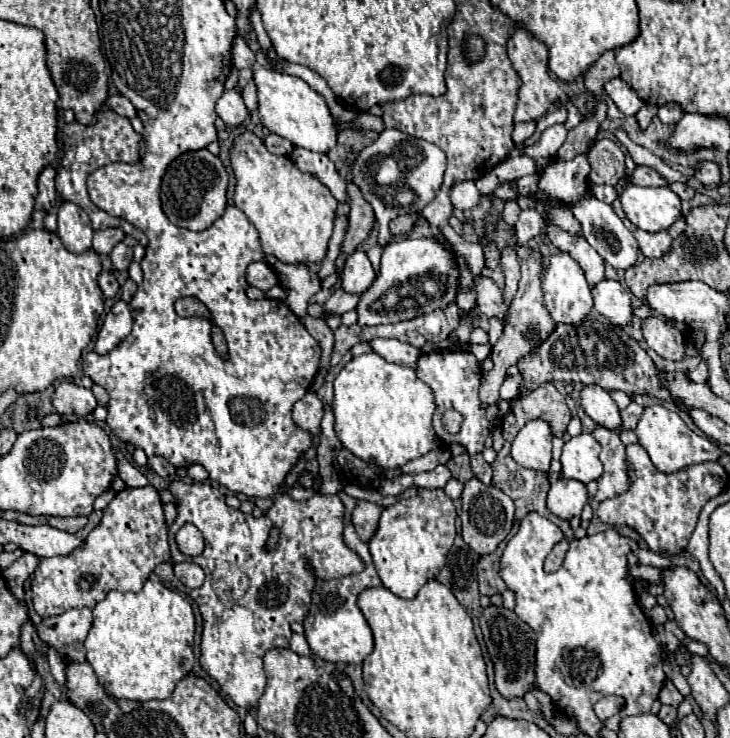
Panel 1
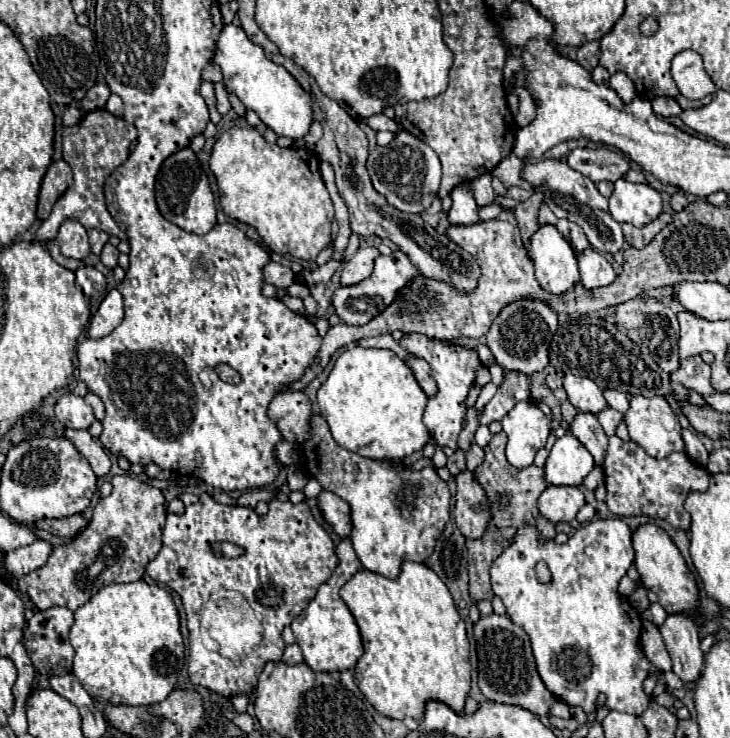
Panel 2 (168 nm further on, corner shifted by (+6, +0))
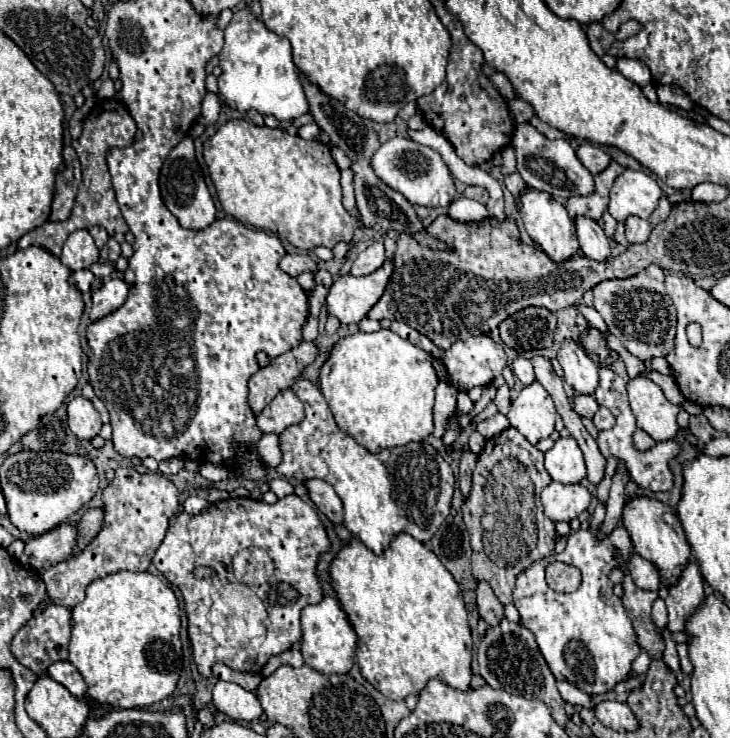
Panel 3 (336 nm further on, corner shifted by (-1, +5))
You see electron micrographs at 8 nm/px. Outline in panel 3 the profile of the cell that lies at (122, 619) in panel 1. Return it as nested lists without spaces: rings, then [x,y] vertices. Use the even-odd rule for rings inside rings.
[[[118,572],[94,580],[86,588],[86,598],[72,608],[74,630],[70,638],[68,660],[78,668],[88,684],[88,694],[112,708],[146,708],[168,698],[176,690],[182,670],[182,642],[180,642],[180,606],[172,588],[150,572]]]

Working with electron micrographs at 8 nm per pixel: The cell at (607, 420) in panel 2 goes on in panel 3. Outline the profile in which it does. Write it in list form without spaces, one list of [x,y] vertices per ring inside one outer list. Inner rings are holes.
[[[600,406],[600,410],[598,410],[598,414],[592,418],[592,422],[596,424],[596,428],[598,430],[610,430],[612,426],[614,426],[614,422],[616,422],[616,418],[614,418],[614,414],[608,410],[608,408],[604,408],[604,406]]]

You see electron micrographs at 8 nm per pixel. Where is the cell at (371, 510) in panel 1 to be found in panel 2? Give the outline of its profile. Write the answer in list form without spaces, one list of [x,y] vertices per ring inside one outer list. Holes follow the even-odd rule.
[[[323,491],[319,497],[317,497],[317,505],[325,517],[325,521],[333,527],[333,531],[339,535],[339,537],[347,537],[349,531],[351,531],[351,519],[349,519],[349,505],[337,497],[335,493],[329,493],[329,491]]]

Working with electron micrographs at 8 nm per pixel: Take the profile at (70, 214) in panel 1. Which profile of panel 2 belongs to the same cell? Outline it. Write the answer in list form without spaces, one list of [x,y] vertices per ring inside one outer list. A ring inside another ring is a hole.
[[[65,221],[57,235],[57,245],[61,249],[61,255],[71,259],[87,259],[89,255],[89,241],[87,231],[77,221]]]

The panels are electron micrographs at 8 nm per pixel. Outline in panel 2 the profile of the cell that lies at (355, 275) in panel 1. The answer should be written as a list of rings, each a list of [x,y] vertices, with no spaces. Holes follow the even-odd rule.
[[[373,245],[359,247],[357,253],[343,265],[341,285],[355,285],[355,283],[367,279],[373,271],[373,263],[375,263],[377,255],[379,255],[379,251]]]

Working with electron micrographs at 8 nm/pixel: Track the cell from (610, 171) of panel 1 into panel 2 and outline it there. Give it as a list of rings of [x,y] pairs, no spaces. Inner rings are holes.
[[[577,147],[567,157],[569,167],[589,177],[593,183],[617,181],[629,171],[629,163],[623,155],[609,147]]]

